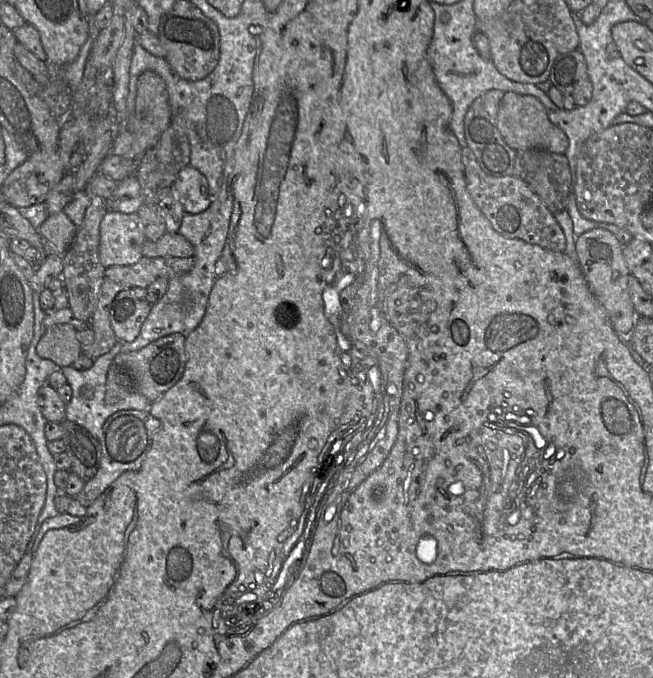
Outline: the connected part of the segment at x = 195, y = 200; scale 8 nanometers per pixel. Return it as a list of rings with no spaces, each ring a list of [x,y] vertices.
[[[190,164],[179,172],[173,184],[184,212],[197,214],[210,205],[209,184],[206,177]]]

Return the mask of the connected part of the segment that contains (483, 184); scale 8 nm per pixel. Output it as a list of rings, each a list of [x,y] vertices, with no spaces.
[[[469,146],[462,148],[462,160],[469,192],[497,233],[508,239],[520,239],[549,250],[565,251],[566,237],[563,230],[529,184],[515,176],[496,177],[487,174]]]

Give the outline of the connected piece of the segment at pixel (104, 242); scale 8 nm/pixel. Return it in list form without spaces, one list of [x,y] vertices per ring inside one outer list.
[[[108,210],[100,223],[99,259],[104,268],[132,265],[142,257],[146,241],[135,214]]]

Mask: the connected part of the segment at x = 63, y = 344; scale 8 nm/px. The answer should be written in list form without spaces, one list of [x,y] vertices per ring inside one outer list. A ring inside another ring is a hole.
[[[55,324],[47,328],[36,346],[38,356],[49,359],[60,368],[72,366],[82,354],[76,329],[70,324]]]

